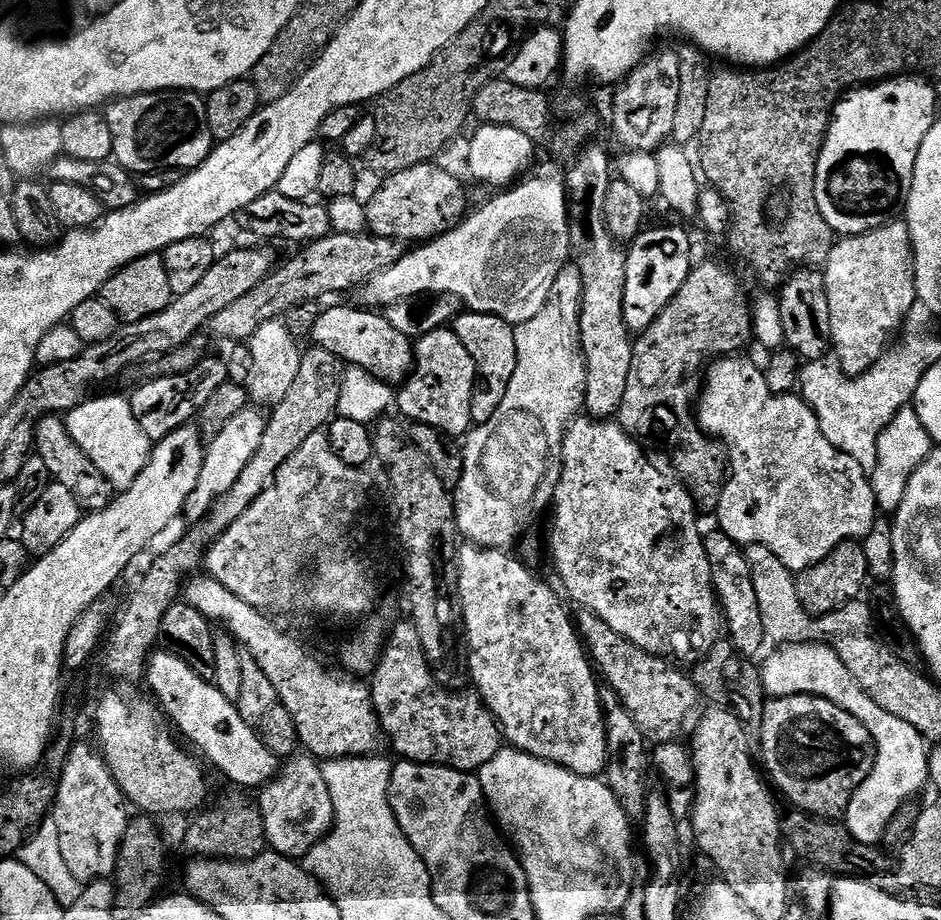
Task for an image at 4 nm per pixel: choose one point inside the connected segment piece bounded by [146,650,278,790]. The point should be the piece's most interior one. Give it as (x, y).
(214, 723)

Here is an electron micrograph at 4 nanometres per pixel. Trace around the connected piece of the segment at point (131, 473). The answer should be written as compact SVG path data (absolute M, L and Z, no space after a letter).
M125 395L87 399L72 408L64 419L68 434L105 480L114 486L127 486L136 480L151 455L152 441L133 418L131 401Z

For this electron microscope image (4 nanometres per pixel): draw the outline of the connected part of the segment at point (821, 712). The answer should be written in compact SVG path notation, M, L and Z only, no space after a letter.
M823 695L819 696L778 696L769 699L764 705L762 722L764 725L760 728L760 752L764 755L763 771L772 775L771 783L781 788L788 795L790 803L794 804L799 811L807 814L812 818L836 818L832 816L843 817L848 810L848 804L852 801L852 795L862 786L862 782L872 773L872 762L874 759L874 745L872 735L866 730L866 726L862 722L858 722L858 718L854 718L846 710L842 710L834 702L825 700Z

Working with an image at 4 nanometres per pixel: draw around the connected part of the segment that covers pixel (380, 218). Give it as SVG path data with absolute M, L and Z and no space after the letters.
M436 162L416 164L401 172L393 172L369 200L367 231L373 236L405 242L427 242L452 231L466 215L468 200L456 176L451 176Z

